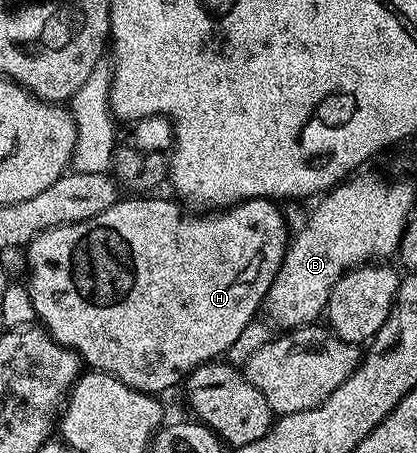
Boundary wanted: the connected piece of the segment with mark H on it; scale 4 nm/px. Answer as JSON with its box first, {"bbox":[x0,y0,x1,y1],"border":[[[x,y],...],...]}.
{"bbox":[24,197,288,393],"border":[[[158,197],[119,198],[118,203],[112,205],[112,209],[104,209],[104,213],[96,217],[40,233],[24,251],[26,267],[30,270],[30,303],[38,314],[37,322],[58,344],[76,352],[87,368],[103,371],[106,375],[116,377],[124,385],[147,393],[166,391],[177,383],[179,386],[191,371],[225,356],[222,354],[229,347],[237,345],[238,338],[253,321],[254,314],[265,304],[272,281],[282,268],[288,246],[286,216],[283,208],[273,199],[246,199],[225,209],[195,213],[173,198],[170,198],[171,200],[154,198]]]}

